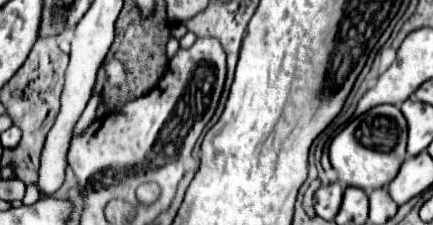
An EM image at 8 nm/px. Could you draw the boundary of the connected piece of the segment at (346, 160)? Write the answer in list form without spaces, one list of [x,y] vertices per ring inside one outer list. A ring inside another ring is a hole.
[[[378,105],[352,119],[330,143],[330,163],[346,187],[380,189],[388,185],[406,159],[406,119],[396,105]]]

